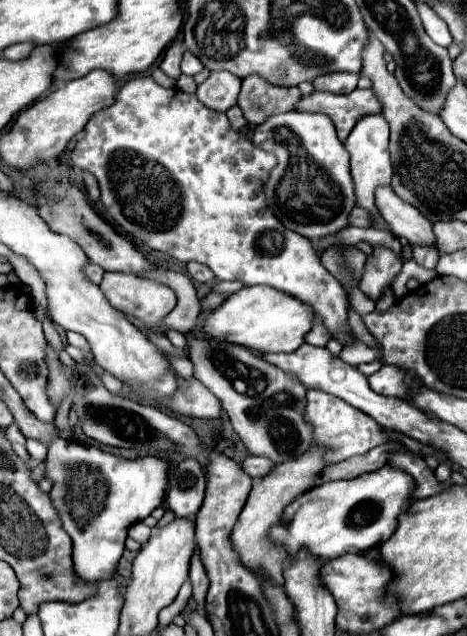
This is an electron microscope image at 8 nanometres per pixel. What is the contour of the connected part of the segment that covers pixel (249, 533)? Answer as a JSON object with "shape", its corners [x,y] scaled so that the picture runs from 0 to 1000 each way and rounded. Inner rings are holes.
{"shape":[[[660,706],[647,719],[630,722],[630,725],[612,725],[604,731],[591,731],[582,744],[574,744],[570,750],[544,756],[535,781],[518,800],[518,807],[510,810],[510,819],[493,838],[493,851],[497,851],[497,863],[501,869],[510,869],[518,888],[527,895],[535,895],[548,907],[565,907],[574,914],[582,914],[587,920],[604,920],[608,907],[604,907],[604,888],[612,882],[612,869],[595,860],[587,860],[574,847],[570,838],[574,832],[600,819],[600,810],[608,803],[608,797],[630,788],[634,778],[668,769],[672,763],[672,750],[681,750],[681,744],[694,737],[690,728],[690,712],[681,706]]]}

